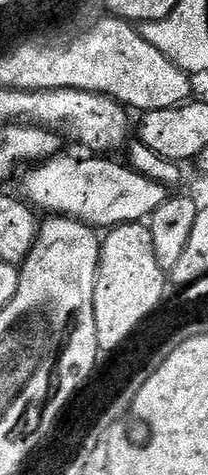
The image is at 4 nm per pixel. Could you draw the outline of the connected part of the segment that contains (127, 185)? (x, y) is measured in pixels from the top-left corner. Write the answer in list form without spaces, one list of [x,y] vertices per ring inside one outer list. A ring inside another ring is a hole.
[[[62,153],[38,166],[37,183],[25,187],[24,198],[34,208],[49,211],[50,216],[78,219],[91,228],[112,229],[121,223],[139,223],[163,205],[167,189],[147,177],[143,177],[124,162],[116,163],[113,157],[89,157],[93,159],[68,159]]]

